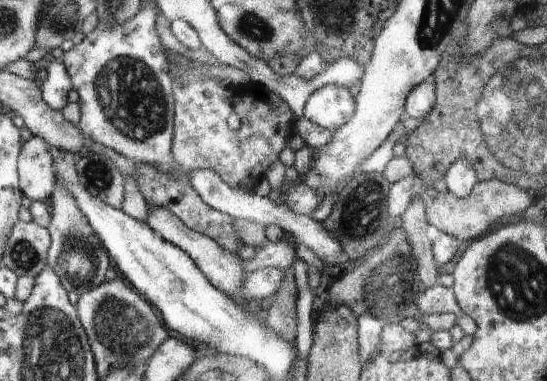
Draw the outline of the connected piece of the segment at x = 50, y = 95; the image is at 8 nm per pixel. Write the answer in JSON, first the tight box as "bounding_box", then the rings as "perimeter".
{"bounding_box":[38,59,72,111],"perimeter":[[[55,59],[46,67],[47,77],[38,82],[42,98],[45,103],[55,111],[59,111],[67,105],[67,95],[72,89],[72,81],[65,64]]]}

